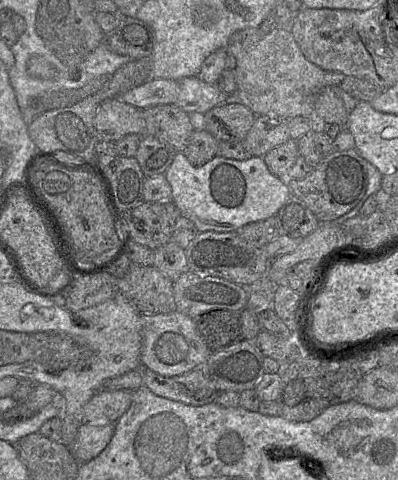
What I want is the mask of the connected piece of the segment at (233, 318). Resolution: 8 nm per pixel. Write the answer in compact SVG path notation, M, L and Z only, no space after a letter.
M212 310L192 319L199 335L211 351L218 351L245 340L240 314L237 312Z

